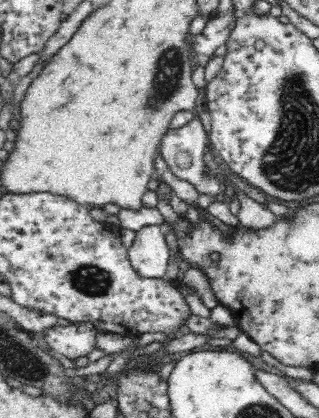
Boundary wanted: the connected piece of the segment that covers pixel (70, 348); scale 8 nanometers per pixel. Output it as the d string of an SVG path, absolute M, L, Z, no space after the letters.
M71 323L67 327L56 324L45 330L43 336L49 348L73 361L91 355L96 348L97 334L97 328L91 323Z

